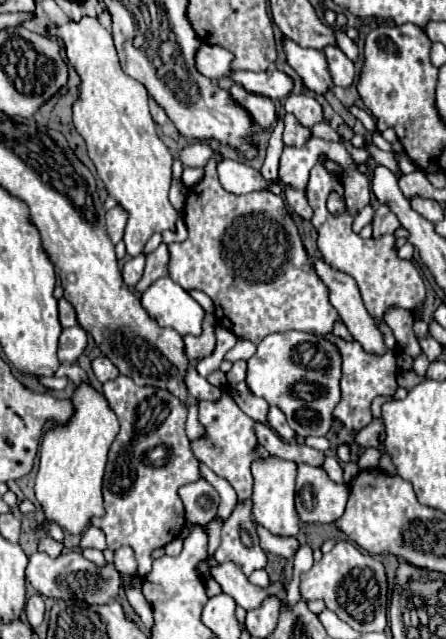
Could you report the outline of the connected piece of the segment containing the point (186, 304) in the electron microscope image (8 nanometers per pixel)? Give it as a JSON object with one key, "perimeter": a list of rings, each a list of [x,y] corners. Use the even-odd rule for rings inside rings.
{"perimeter":[[[159,277],[141,297],[143,307],[161,327],[173,327],[179,335],[201,335],[205,311],[167,277]]]}

